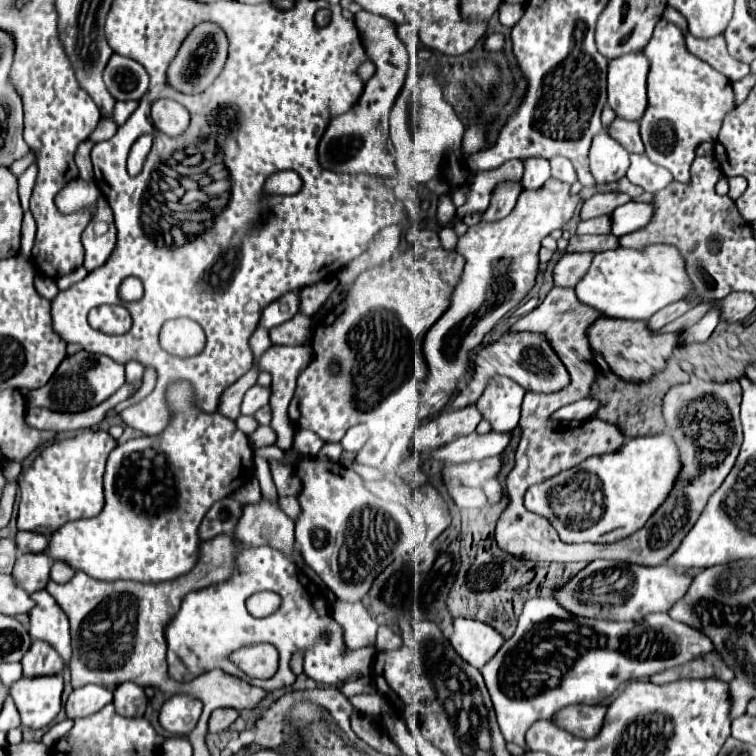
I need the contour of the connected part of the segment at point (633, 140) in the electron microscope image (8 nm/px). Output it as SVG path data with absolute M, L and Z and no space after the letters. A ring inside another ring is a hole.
M615 118L609 128L609 136L619 142L630 154L642 154L645 151L639 122L625 122L621 118Z

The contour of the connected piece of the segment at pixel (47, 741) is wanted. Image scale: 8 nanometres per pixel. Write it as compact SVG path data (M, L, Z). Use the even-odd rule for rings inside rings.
M63 720L63 722L59 722L59 724L55 724L45 736L43 736L43 744L47 746L47 748L51 748L59 738L63 738L69 730L73 728L73 720Z

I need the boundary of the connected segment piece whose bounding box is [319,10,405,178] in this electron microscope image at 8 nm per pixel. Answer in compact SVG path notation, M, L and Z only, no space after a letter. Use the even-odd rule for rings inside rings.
M361 10L355 16L355 24L361 32L367 54L371 54L371 60L377 66L377 72L371 76L371 80L367 80L363 94L353 104L353 108L345 114L335 116L333 122L327 126L323 138L319 142L319 164L325 170L339 172L339 174L369 174L369 176L379 176L379 178L391 178L393 174L389 174L389 172L393 172L393 162L383 150L383 142L379 138L377 122L389 114L391 106L395 104L395 100L403 88L405 78L403 78L401 66L395 64L393 54L383 52L383 38L371 38L373 46L369 50L369 34L383 34L383 28L395 26L395 24L391 24L387 18L377 18L375 14L369 14L365 10ZM397 68L399 68L399 72L397 72ZM363 138L365 138L365 146L363 146Z

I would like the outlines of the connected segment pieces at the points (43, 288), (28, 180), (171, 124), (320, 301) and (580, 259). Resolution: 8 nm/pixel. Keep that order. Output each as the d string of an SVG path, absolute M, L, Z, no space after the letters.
M47 276L35 278L35 288L37 288L37 292L39 292L43 298L47 298L47 300L53 300L53 298L59 294L59 288L57 288L55 280L53 280L53 278L47 278Z
M29 170L19 176L19 198L21 198L23 210L29 210L29 198L31 198L35 180L37 180L37 174L29 174Z
M157 100L151 106L151 120L153 120L157 130L163 130L167 136L177 136L187 126L187 110L179 102L175 102L175 100Z
M329 278L329 280L321 280L313 286L307 286L301 290L301 306L299 310L307 316L313 316L331 296L331 292L337 288L337 280Z
M571 252L563 254L553 270L557 286L575 286L583 274L589 270L595 252Z

